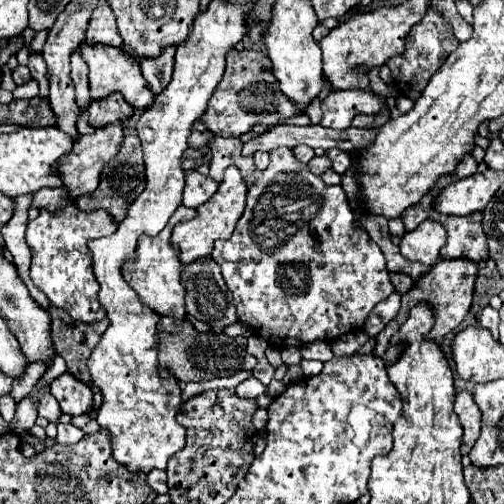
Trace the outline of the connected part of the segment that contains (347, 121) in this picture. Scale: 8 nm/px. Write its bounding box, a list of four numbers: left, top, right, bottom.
[321,89,387,129]

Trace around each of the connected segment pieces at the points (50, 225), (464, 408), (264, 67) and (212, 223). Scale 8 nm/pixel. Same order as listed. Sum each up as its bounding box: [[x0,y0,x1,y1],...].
[[27,203,117,323],[455,391,481,455],[201,49,299,137],[171,167,247,263]]

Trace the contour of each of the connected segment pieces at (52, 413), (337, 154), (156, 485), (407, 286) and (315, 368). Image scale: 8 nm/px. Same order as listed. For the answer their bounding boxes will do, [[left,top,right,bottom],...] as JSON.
[[37,393,61,421],[327,149,351,175],[147,471,167,493],[391,273,413,295],[301,360,323,377]]

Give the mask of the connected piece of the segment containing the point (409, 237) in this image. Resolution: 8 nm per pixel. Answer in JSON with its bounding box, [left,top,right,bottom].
[399,221,447,265]

